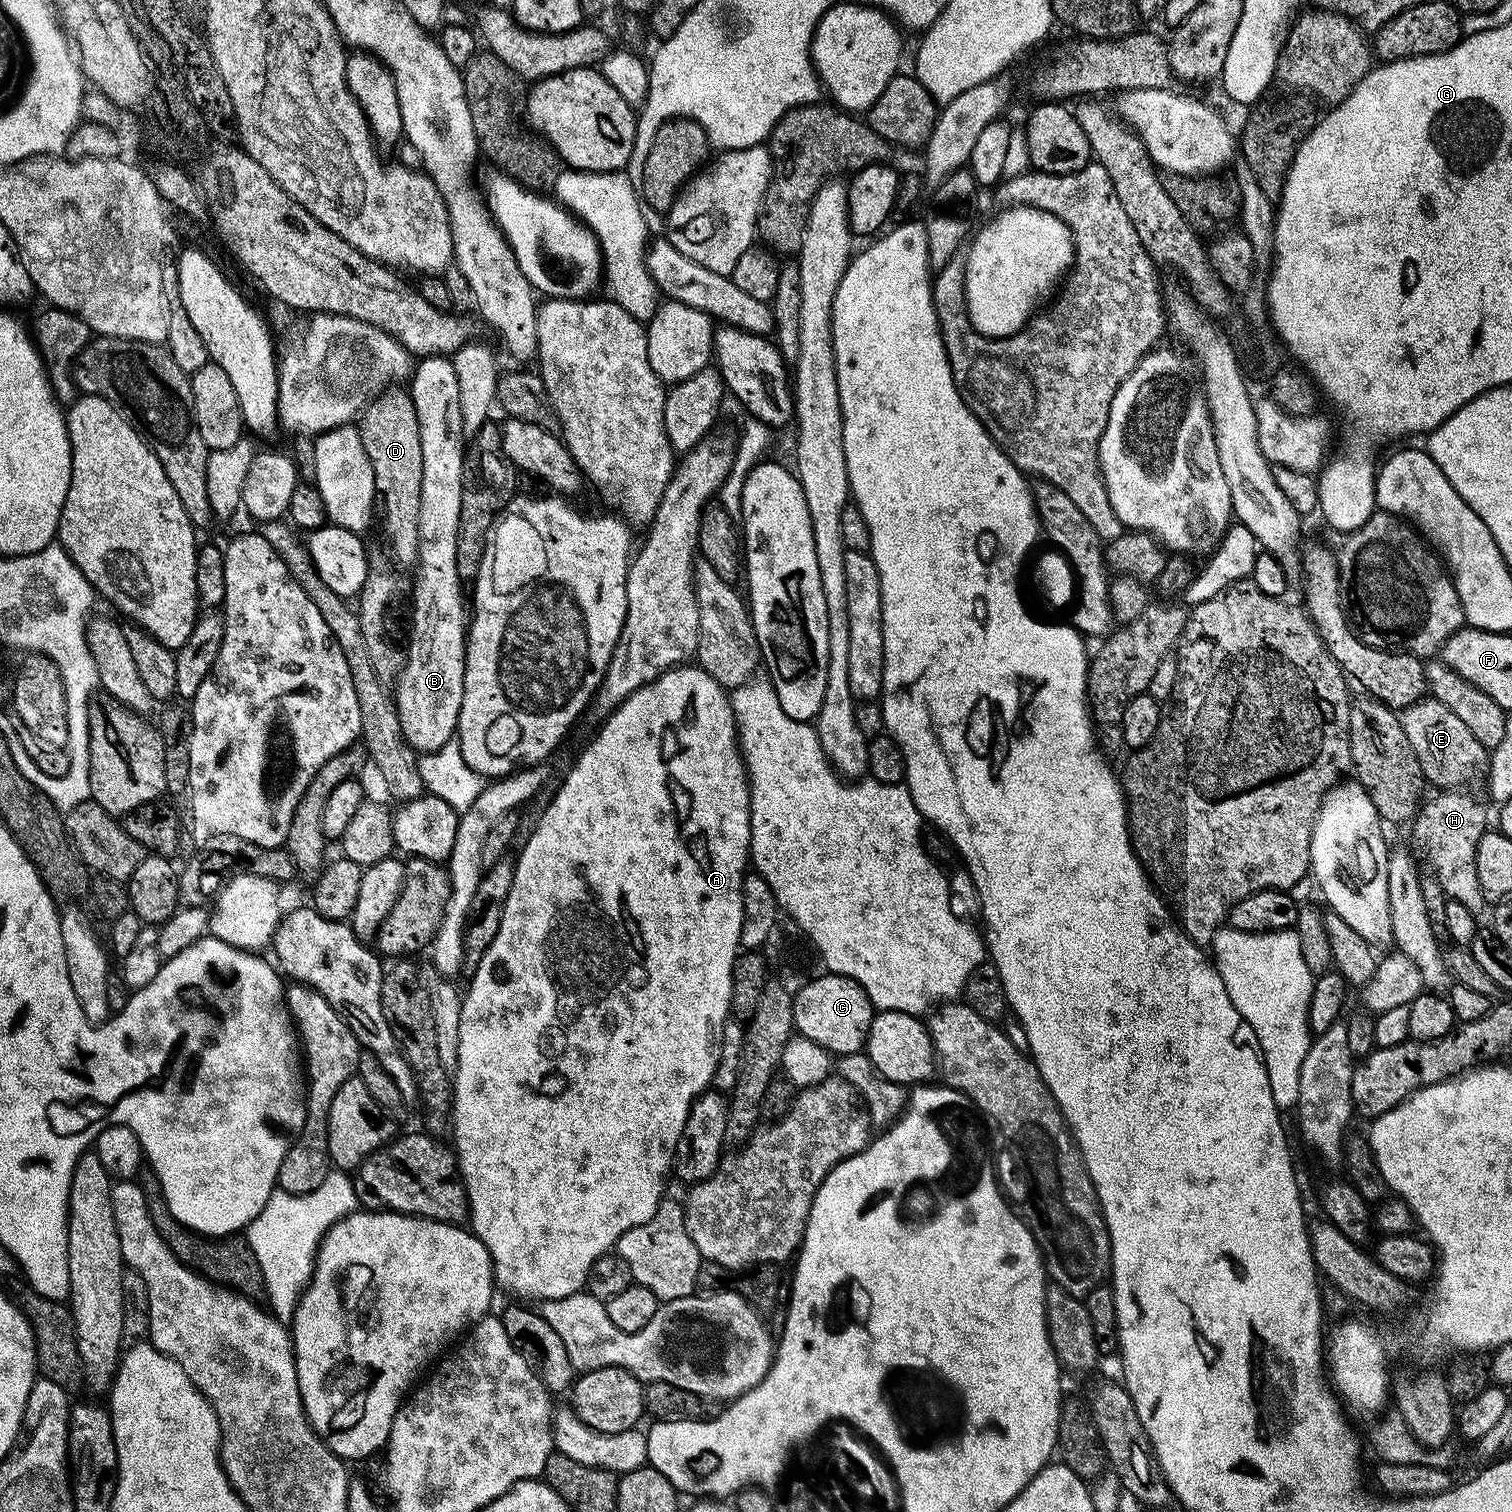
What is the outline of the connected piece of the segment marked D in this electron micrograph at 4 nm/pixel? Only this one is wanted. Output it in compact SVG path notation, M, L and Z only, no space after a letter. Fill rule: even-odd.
M393 386L380 393L358 417L362 446L366 446L366 458L374 470L374 482L378 504L384 507L384 536L392 556L402 567L411 569L418 561L418 510L422 502L422 434L418 434L418 414L407 391Z

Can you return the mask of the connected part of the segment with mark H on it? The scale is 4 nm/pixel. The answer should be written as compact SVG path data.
M1440 790L1421 803L1420 811L1411 821L1412 840L1424 848L1427 871L1436 877L1448 900L1456 900L1474 914L1486 907L1482 886L1478 886L1476 850L1482 834L1489 827L1484 808L1468 790Z

